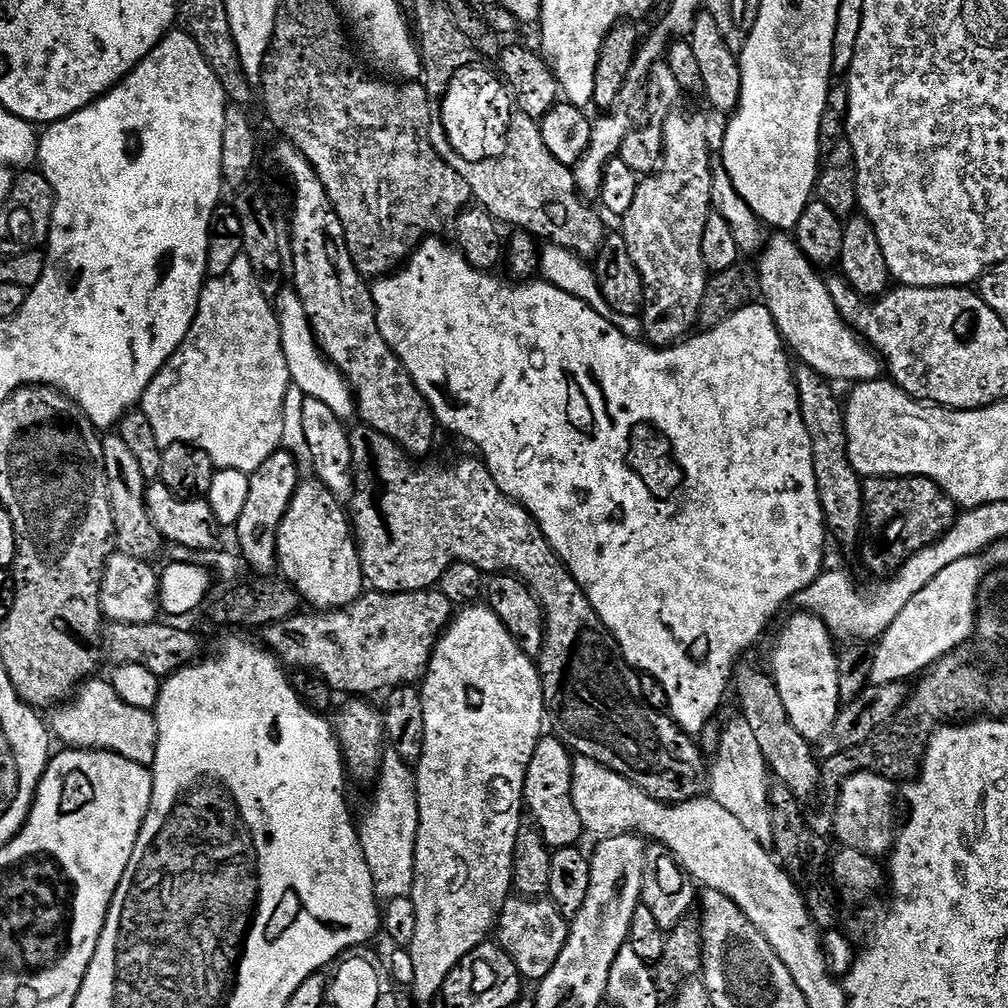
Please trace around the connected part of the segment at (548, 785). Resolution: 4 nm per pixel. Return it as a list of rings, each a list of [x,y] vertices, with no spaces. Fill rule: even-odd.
[[[546,734],[534,750],[534,757],[527,767],[526,782],[523,786],[524,805],[536,822],[535,827],[548,848],[575,847],[584,836],[584,827],[572,804],[573,757],[563,739]]]

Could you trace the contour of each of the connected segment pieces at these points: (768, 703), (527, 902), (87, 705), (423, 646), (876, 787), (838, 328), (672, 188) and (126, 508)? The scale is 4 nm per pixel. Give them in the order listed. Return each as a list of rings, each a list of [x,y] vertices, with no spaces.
[[[747,660],[738,664],[733,671],[732,686],[740,698],[741,717],[743,723],[753,731],[773,777],[788,786],[795,798],[805,800],[812,791],[821,787],[821,765],[814,755],[812,744],[790,722],[773,677],[764,672]]]
[[[510,898],[500,911],[494,936],[500,949],[514,962],[517,973],[525,981],[539,982],[550,974],[554,962],[558,962],[558,954],[562,954],[562,946],[566,946],[569,927],[569,921],[547,898]]]
[[[90,678],[84,682],[79,688],[79,690],[75,693],[75,696],[67,703],[59,705],[52,713],[53,714],[51,720],[49,718],[48,724],[50,727],[50,732],[53,737],[56,736],[61,740],[61,745],[67,746],[69,748],[91,748],[93,750],[99,750],[101,752],[113,752],[114,754],[118,754],[122,758],[128,758],[130,762],[138,762],[139,764],[150,766],[154,762],[154,758],[156,757],[156,717],[151,711],[147,711],[144,709],[136,708],[130,706],[130,704],[124,702],[122,698],[118,696],[115,692],[115,688],[112,686],[111,681],[107,679],[100,680],[101,678]]]
[[[433,588],[428,590],[412,591],[410,593],[384,594],[375,590],[367,591],[353,603],[350,607],[339,611],[329,611],[326,613],[308,612],[308,615],[295,614],[291,618],[276,622],[263,629],[263,643],[265,647],[273,654],[273,657],[280,662],[281,665],[292,668],[304,668],[306,670],[316,670],[323,680],[336,692],[346,694],[345,696],[371,696],[376,692],[389,691],[399,688],[404,685],[415,685],[423,681],[427,675],[428,663],[431,660],[432,651],[436,646],[437,641],[444,634],[445,630],[451,625],[451,620],[454,615],[454,606],[445,595],[439,592],[439,589]]]
[[[872,772],[856,773],[841,784],[834,813],[834,836],[841,840],[844,848],[875,858],[891,853],[894,847],[892,823],[896,820],[896,800],[892,795],[896,788],[893,781]]]
[[[769,235],[758,259],[762,303],[770,310],[789,353],[799,363],[818,370],[818,374],[822,374],[830,382],[881,379],[881,361],[876,353],[866,346],[865,341],[848,327],[842,314],[838,314],[838,306],[834,306],[834,298],[830,298],[827,283],[822,279],[821,273],[804,257],[804,252],[796,245],[791,235]]]
[[[684,168],[684,172],[672,172],[672,176],[655,176],[655,174],[645,175],[643,179],[635,185],[633,202],[631,202],[630,208],[626,210],[622,217],[622,223],[624,223],[622,235],[626,242],[626,250],[630,250],[630,258],[634,262],[636,269],[640,272],[640,277],[644,283],[644,310],[642,313],[644,322],[643,339],[659,349],[667,348],[675,345],[677,342],[683,341],[685,337],[693,331],[691,328],[695,326],[696,319],[700,316],[700,307],[704,304],[704,291],[709,291],[710,288],[710,273],[703,262],[702,256],[703,232],[706,230],[707,218],[713,212],[712,172],[704,172],[704,168]]]
[[[108,434],[104,441],[104,469],[108,479],[108,497],[110,498],[110,510],[114,514],[116,523],[115,547],[122,555],[130,555],[132,558],[145,561],[155,561],[159,554],[162,541],[154,522],[148,516],[148,507],[144,501],[146,481],[142,469],[138,467],[138,461],[134,454],[130,454],[130,446],[122,442],[119,434]]]

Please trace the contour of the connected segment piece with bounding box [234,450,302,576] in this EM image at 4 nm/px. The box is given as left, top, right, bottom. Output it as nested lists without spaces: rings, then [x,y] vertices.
[[[277,450],[249,477],[248,498],[234,525],[234,532],[243,563],[260,574],[266,574],[262,576],[268,576],[271,575],[268,573],[277,569],[277,533],[302,475],[293,455],[285,450]]]

